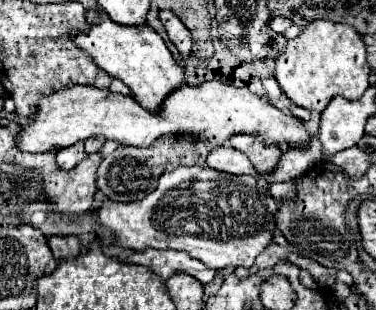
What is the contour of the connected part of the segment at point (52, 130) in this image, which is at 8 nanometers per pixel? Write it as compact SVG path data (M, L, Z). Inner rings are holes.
M208 81L198 87L184 85L172 91L166 97L160 113L146 111L132 95L124 97L120 93L82 85L64 87L38 101L36 113L22 123L16 147L28 153L44 153L54 147L70 147L76 141L84 141L94 135L104 135L106 139L120 141L122 145L150 147L154 139L166 133L190 133L196 139L212 143L214 147L238 133L262 135L268 143L278 143L278 139L284 139L288 145L298 147L304 147L310 139L300 119L282 113L266 99L256 97L248 89L238 89L222 81Z

